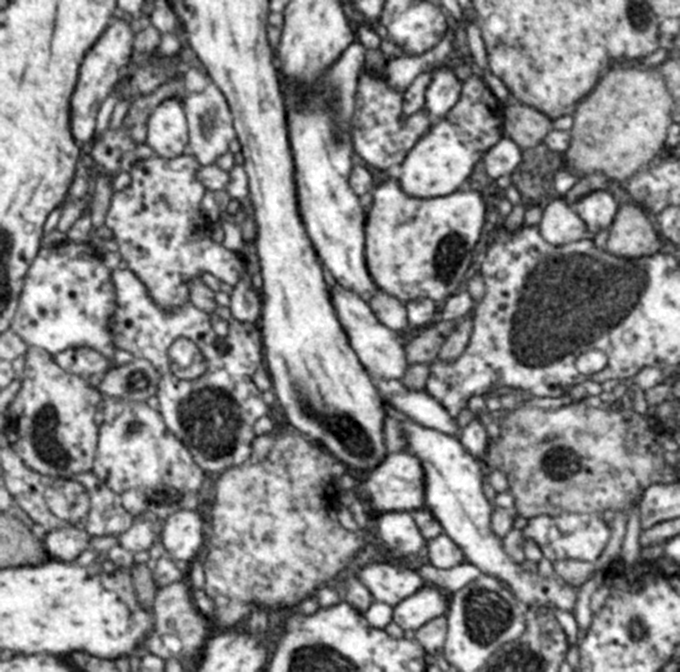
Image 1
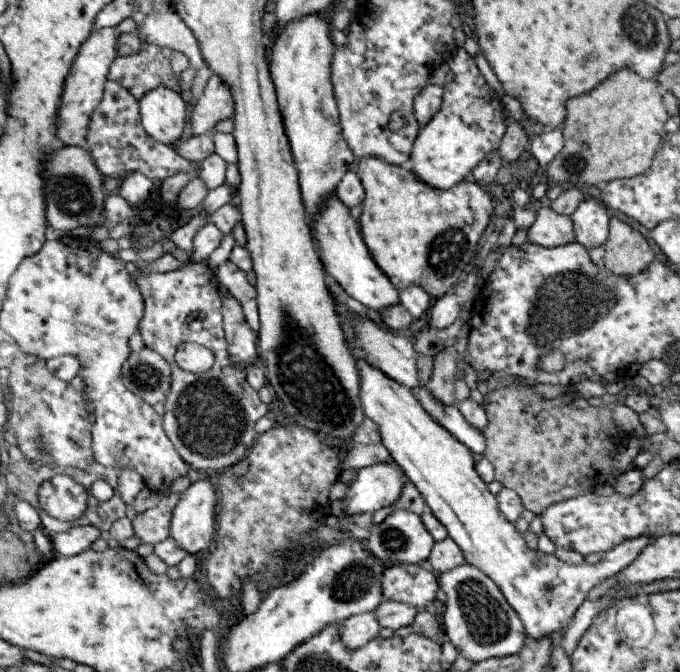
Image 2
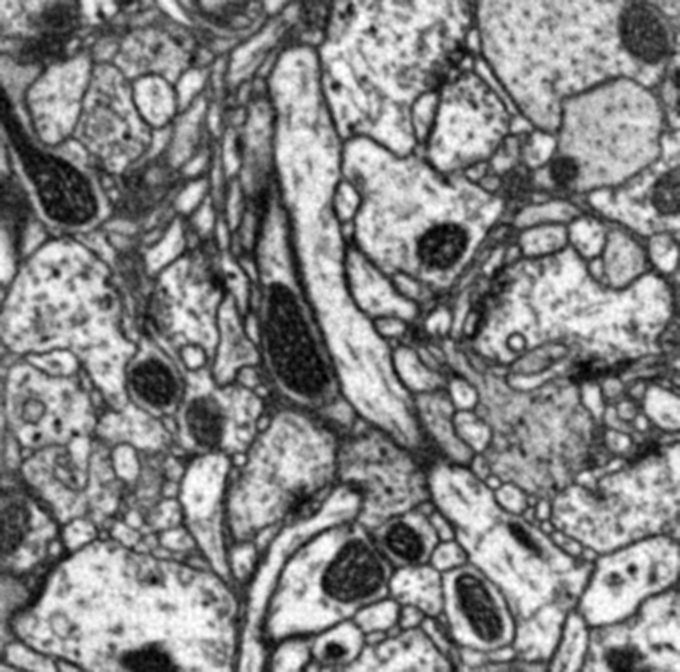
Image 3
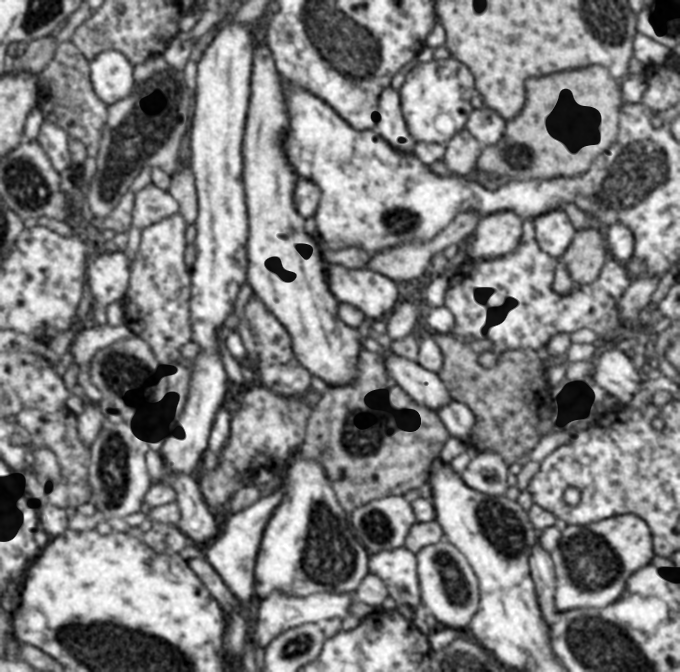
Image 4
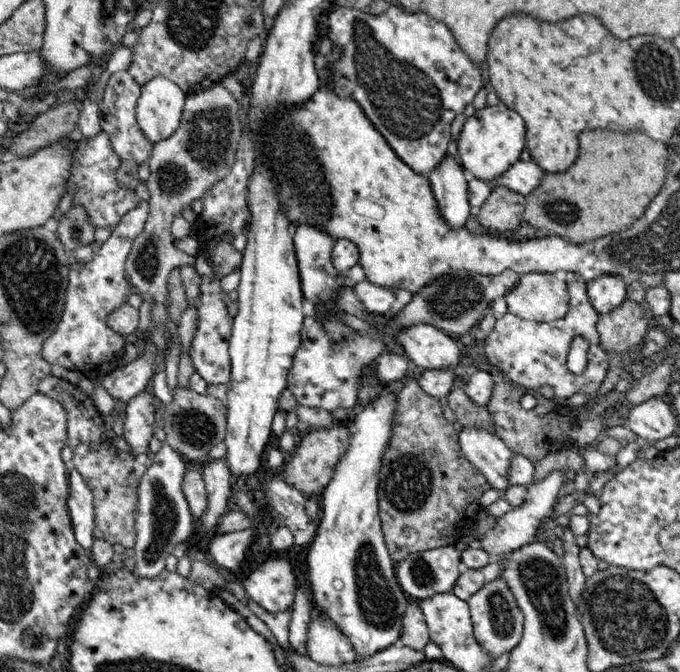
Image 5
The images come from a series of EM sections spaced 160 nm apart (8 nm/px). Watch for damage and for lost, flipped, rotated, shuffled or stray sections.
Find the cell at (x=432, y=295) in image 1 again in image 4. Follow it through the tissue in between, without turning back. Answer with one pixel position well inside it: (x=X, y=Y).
(x=372, y=198)

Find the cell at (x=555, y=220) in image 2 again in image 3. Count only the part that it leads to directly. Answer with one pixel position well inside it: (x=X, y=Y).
(x=543, y=239)

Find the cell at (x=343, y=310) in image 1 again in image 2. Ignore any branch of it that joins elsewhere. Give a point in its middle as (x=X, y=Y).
(x=393, y=354)

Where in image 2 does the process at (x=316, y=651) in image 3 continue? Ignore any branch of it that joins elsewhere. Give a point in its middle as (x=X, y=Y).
(x=354, y=632)

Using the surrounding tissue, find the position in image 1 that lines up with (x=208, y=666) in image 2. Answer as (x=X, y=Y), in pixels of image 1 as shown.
(x=208, y=666)

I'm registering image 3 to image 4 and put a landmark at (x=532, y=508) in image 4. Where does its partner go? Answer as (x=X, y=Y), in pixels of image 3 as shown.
(x=560, y=526)

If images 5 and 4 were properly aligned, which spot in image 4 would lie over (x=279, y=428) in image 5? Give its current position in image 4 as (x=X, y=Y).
(x=232, y=383)

